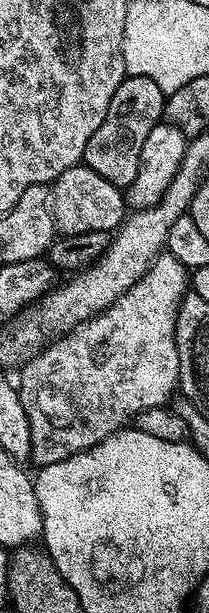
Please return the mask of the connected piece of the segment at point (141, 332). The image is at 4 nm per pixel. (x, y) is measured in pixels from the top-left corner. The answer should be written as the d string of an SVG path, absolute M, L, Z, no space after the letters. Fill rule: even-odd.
M161 253L152 262L151 269L126 293L122 293L122 297L118 297L118 301L114 301L114 305L110 305L100 315L95 315L94 318L88 319L82 325L78 325L70 334L47 344L39 355L28 360L27 363L19 368L20 383L18 379L18 390L22 405L26 409L26 417L30 421L30 437L32 438L31 462L33 464L36 463L40 467L54 465L54 461L62 461L67 455L76 455L80 451L90 449L94 445L98 445L106 437L110 437L116 431L127 428L135 420L136 415L143 413L146 409L165 406L177 394L180 386L180 358L176 348L176 314L180 308L180 301L184 298L189 287L189 268L184 267L182 261L178 261L178 257Z

